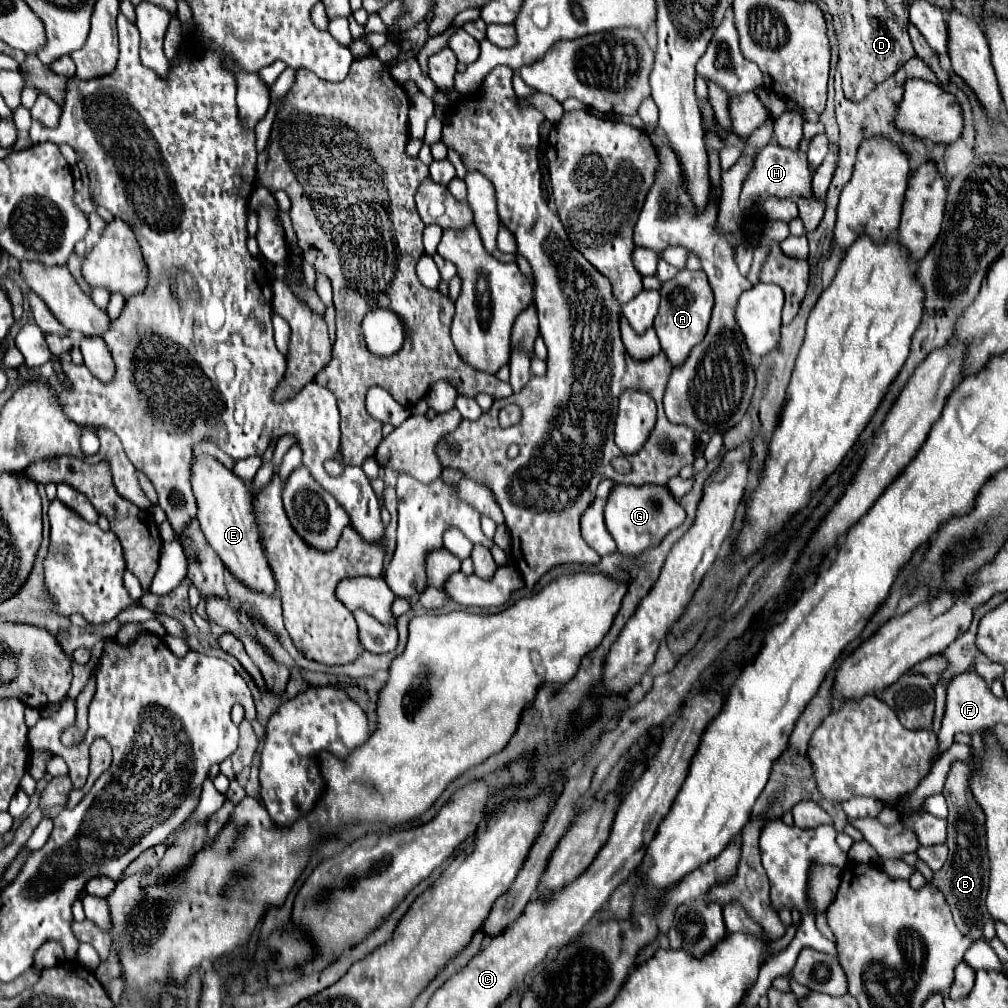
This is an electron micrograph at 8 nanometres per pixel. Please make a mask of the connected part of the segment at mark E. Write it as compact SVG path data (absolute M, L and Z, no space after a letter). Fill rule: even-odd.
M205 455L205 457L193 457L191 483L199 505L197 521L201 525L201 531L205 533L209 545L215 549L227 571L247 589L263 595L273 595L275 581L267 565L265 553L261 549L259 529L257 523L253 521L251 493L245 481L237 477L231 469L221 465L217 459L213 459L211 455Z

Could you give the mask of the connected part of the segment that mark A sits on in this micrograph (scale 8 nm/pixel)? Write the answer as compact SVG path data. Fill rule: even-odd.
M679 271L673 279L661 285L661 309L655 317L655 331L661 341L661 349L673 361L673 367L681 365L689 355L689 349L705 337L713 309L713 289L705 277L705 271Z

